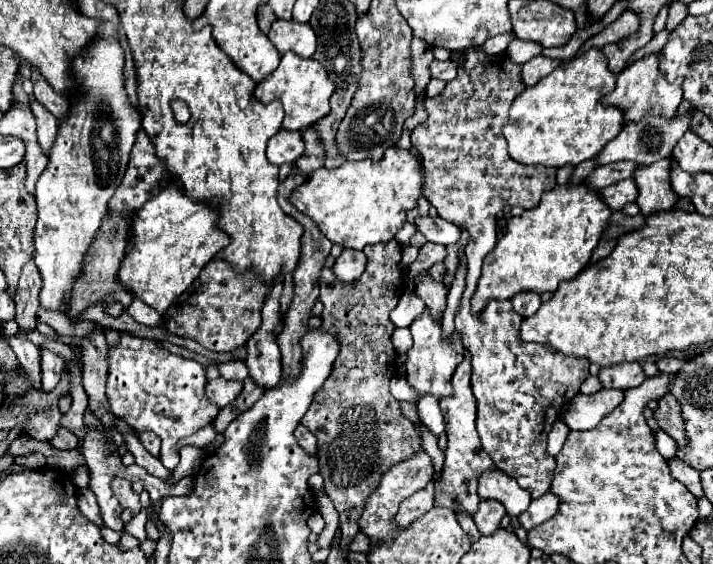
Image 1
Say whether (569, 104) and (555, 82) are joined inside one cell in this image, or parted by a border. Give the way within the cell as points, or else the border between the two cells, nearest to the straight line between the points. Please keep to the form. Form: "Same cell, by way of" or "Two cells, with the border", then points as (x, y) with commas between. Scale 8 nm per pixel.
Same cell, by way of (554, 101)

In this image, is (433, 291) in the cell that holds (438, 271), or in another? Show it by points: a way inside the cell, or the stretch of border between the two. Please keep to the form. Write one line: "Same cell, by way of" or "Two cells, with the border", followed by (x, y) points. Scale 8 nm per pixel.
Two cells, with the border (413, 286), (418, 285), (418, 283), (420, 283), (420, 279), (422, 279), (422, 277), (424, 276), (431, 277), (433, 280), (442, 283)

